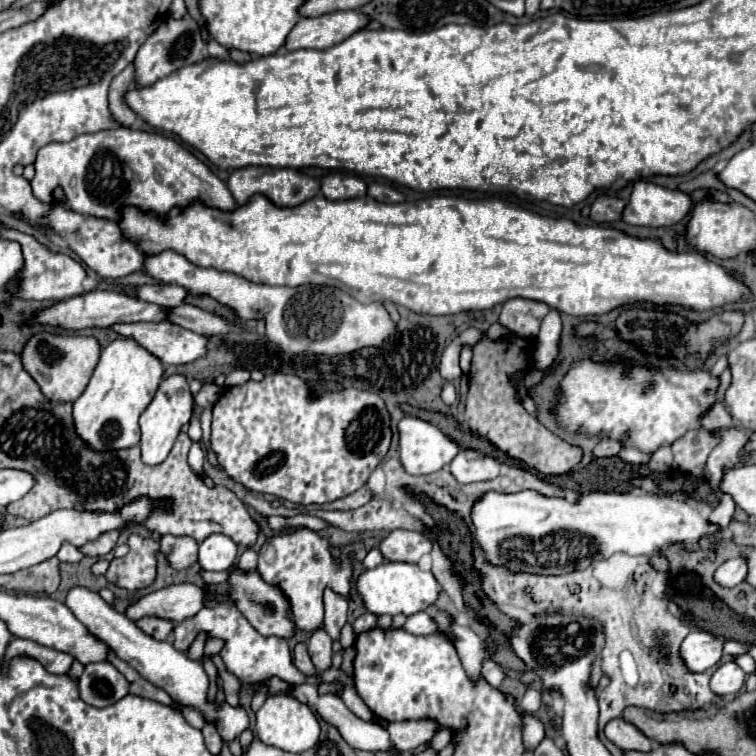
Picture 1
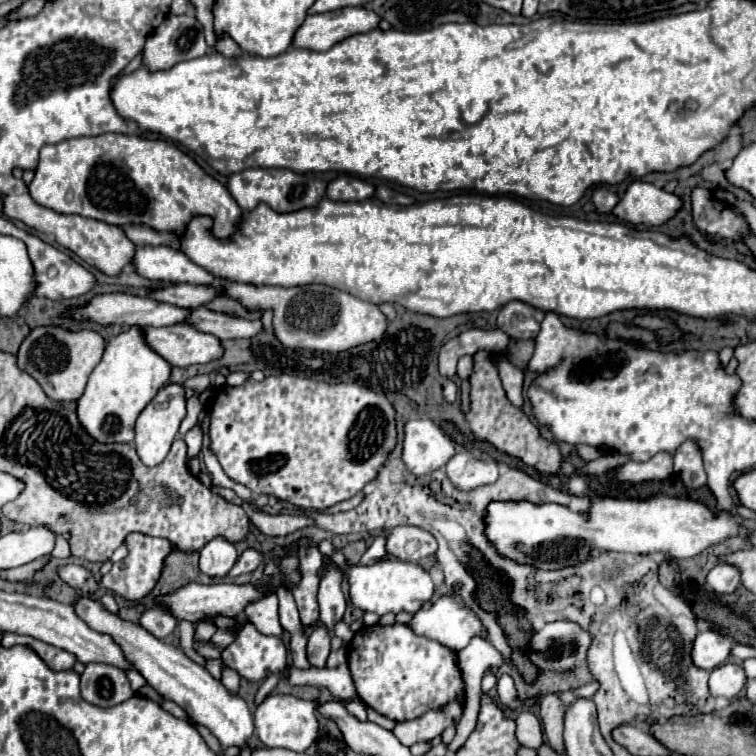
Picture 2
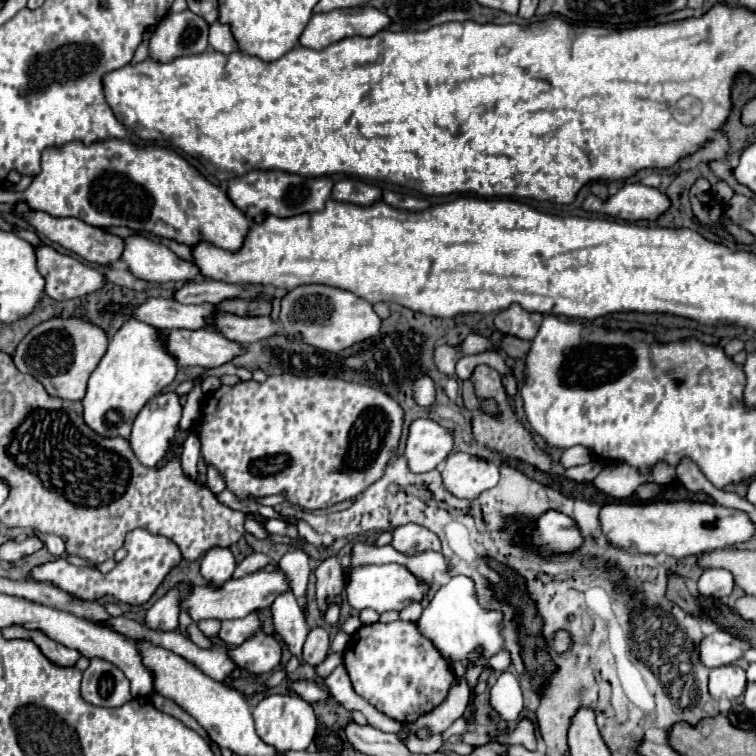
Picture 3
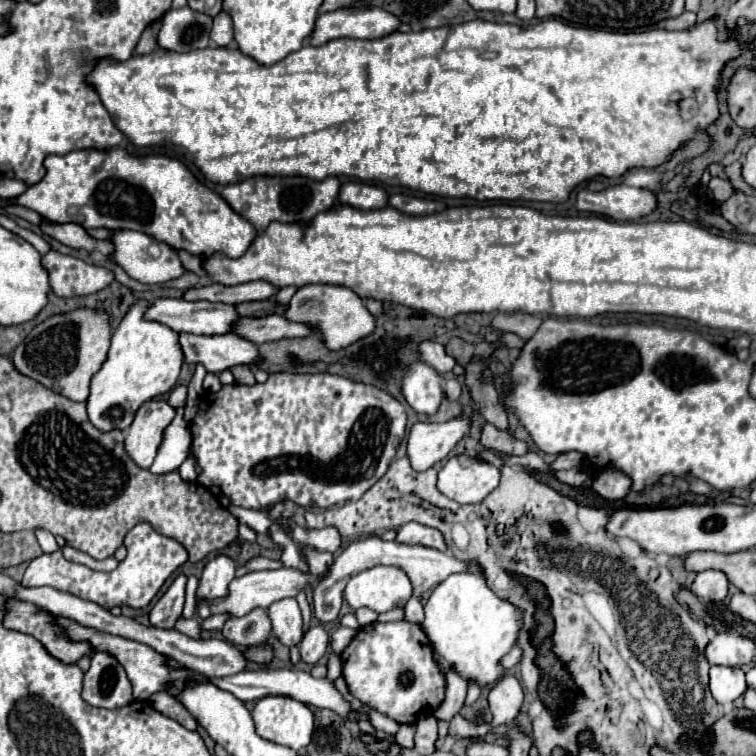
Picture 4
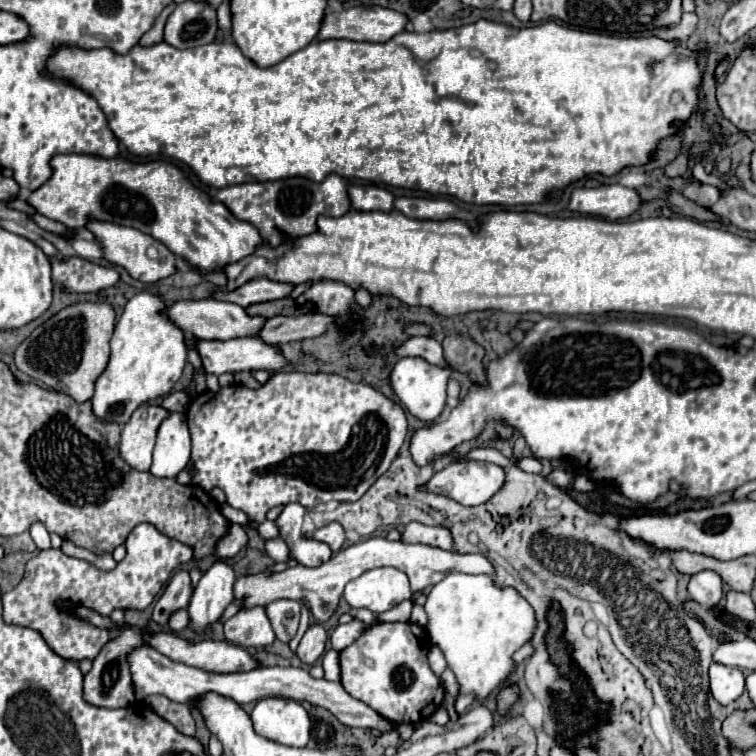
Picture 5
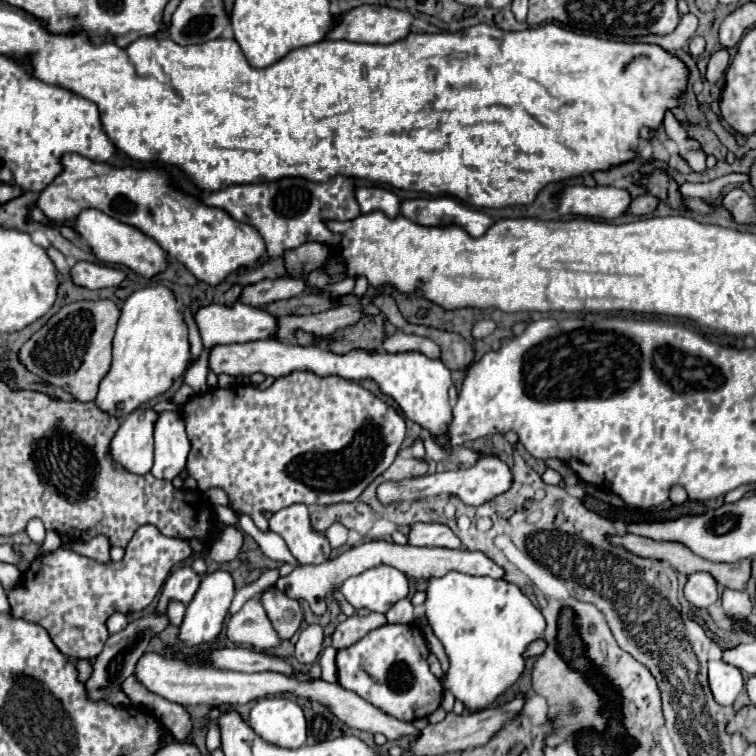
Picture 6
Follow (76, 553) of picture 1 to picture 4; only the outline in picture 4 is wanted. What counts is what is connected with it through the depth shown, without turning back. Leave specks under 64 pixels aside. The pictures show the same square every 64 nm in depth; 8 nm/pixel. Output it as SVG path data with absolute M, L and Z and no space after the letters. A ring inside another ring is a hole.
M36 530L36 538L38 538L38 542L40 542L40 546L42 546L42 550L46 554L52 554L52 552L58 552L60 550L54 534L50 534L46 530Z

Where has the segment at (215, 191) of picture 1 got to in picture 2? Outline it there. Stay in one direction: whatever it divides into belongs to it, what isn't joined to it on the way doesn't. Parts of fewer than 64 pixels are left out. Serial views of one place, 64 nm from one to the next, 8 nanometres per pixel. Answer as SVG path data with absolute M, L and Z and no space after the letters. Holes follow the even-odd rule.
M114 132L72 138L44 146L40 150L36 176L30 182L28 190L38 204L62 214L80 214L116 226L126 226L126 224L150 226L158 232L174 232L174 234L180 234L192 216L206 214L214 218L214 234L218 238L228 238L234 234L236 222L242 216L242 210L238 208L236 200L230 196L228 188L210 174L206 174L196 164L194 158L190 158L174 144L162 138L150 140L142 136L128 136Z

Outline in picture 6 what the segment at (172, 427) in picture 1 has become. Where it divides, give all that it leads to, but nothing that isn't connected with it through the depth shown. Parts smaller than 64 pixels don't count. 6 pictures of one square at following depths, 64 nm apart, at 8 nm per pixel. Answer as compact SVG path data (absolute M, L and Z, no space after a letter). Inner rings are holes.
M138 408L124 418L114 440L110 442L110 454L128 472L150 472L156 420L158 412L154 408Z

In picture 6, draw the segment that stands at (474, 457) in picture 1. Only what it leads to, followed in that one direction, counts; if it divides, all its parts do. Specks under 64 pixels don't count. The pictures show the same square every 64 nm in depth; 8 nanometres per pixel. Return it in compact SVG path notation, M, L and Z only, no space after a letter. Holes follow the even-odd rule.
M486 456L486 458L480 458L470 468L454 468L454 470L428 474L428 476L404 480L404 482L384 482L384 484L378 486L378 498L382 500L382 504L392 504L392 502L400 502L400 500L412 502L412 500L418 500L418 498L434 498L438 494L452 494L468 506L480 506L484 502L490 502L498 494L506 492L510 488L510 484L512 484L510 468L500 458Z

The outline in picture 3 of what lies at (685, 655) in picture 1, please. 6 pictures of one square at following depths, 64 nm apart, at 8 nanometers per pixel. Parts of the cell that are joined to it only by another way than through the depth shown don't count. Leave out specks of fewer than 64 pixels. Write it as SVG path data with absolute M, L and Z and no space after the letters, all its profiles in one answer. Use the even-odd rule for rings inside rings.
M718 630L706 638L702 638L698 652L700 652L700 662L708 668L732 664L742 656L742 652L748 648L748 644L730 632Z

